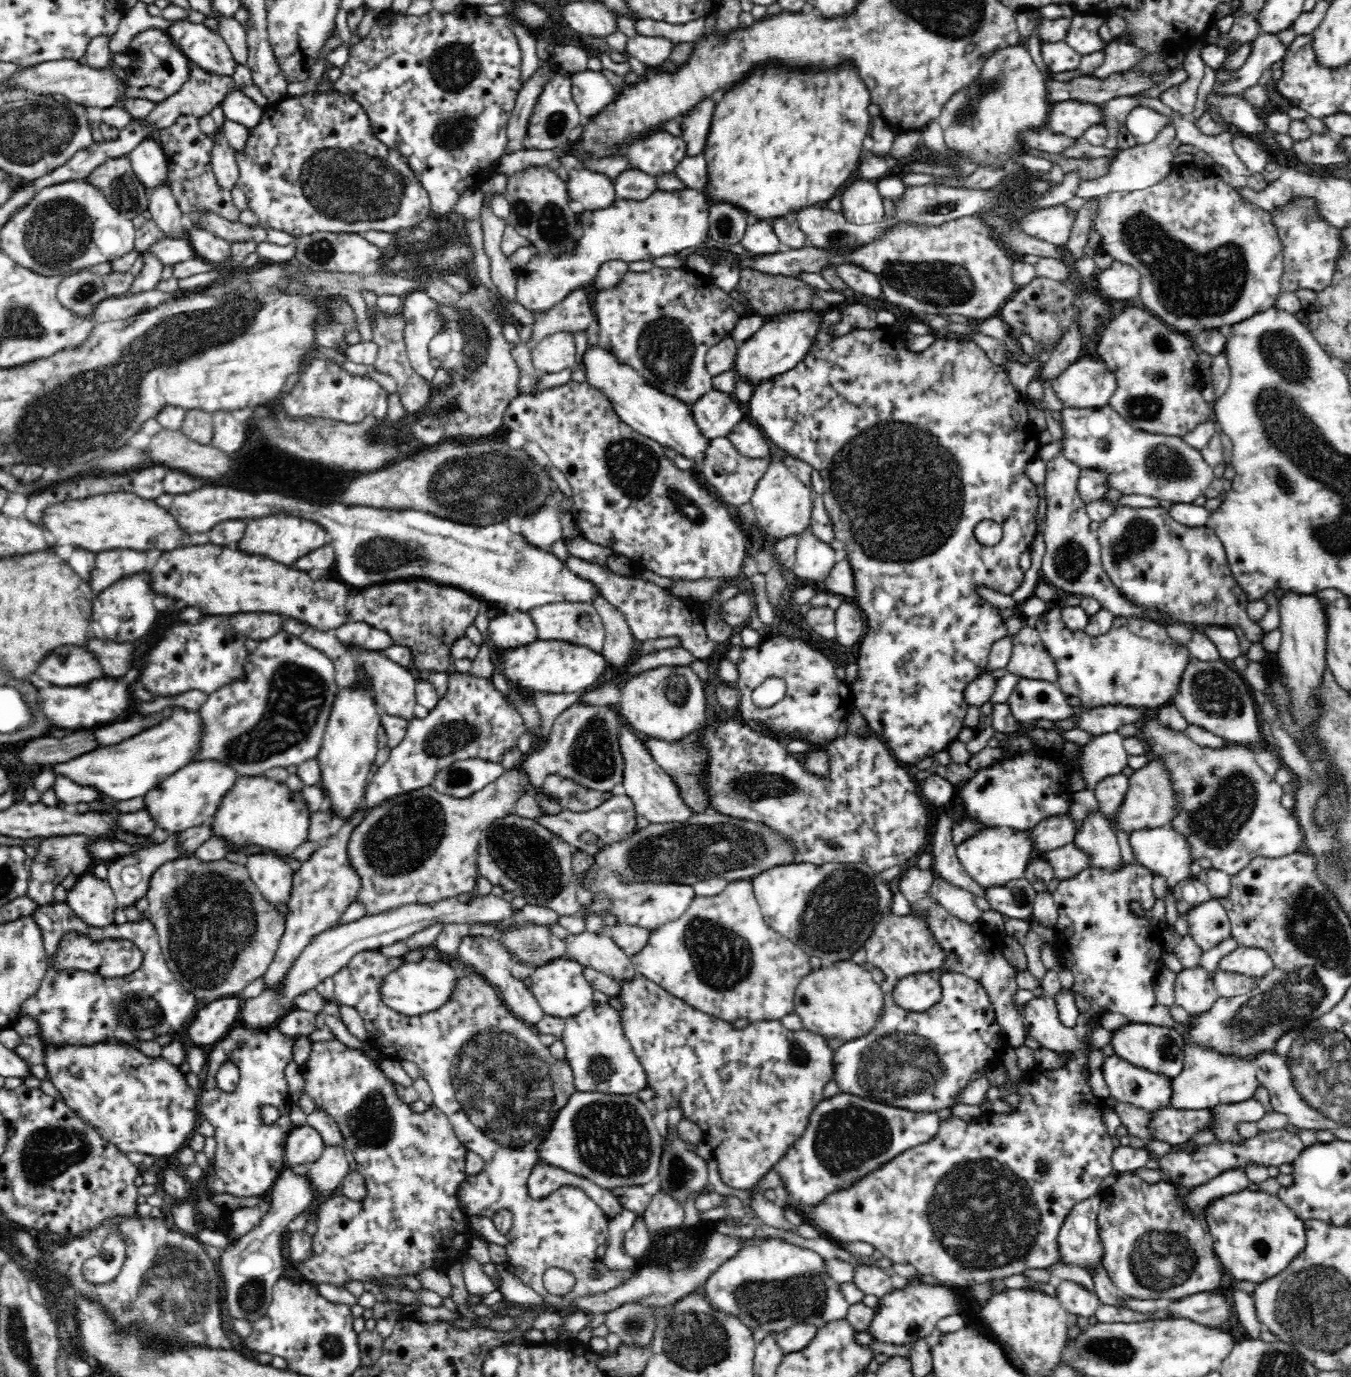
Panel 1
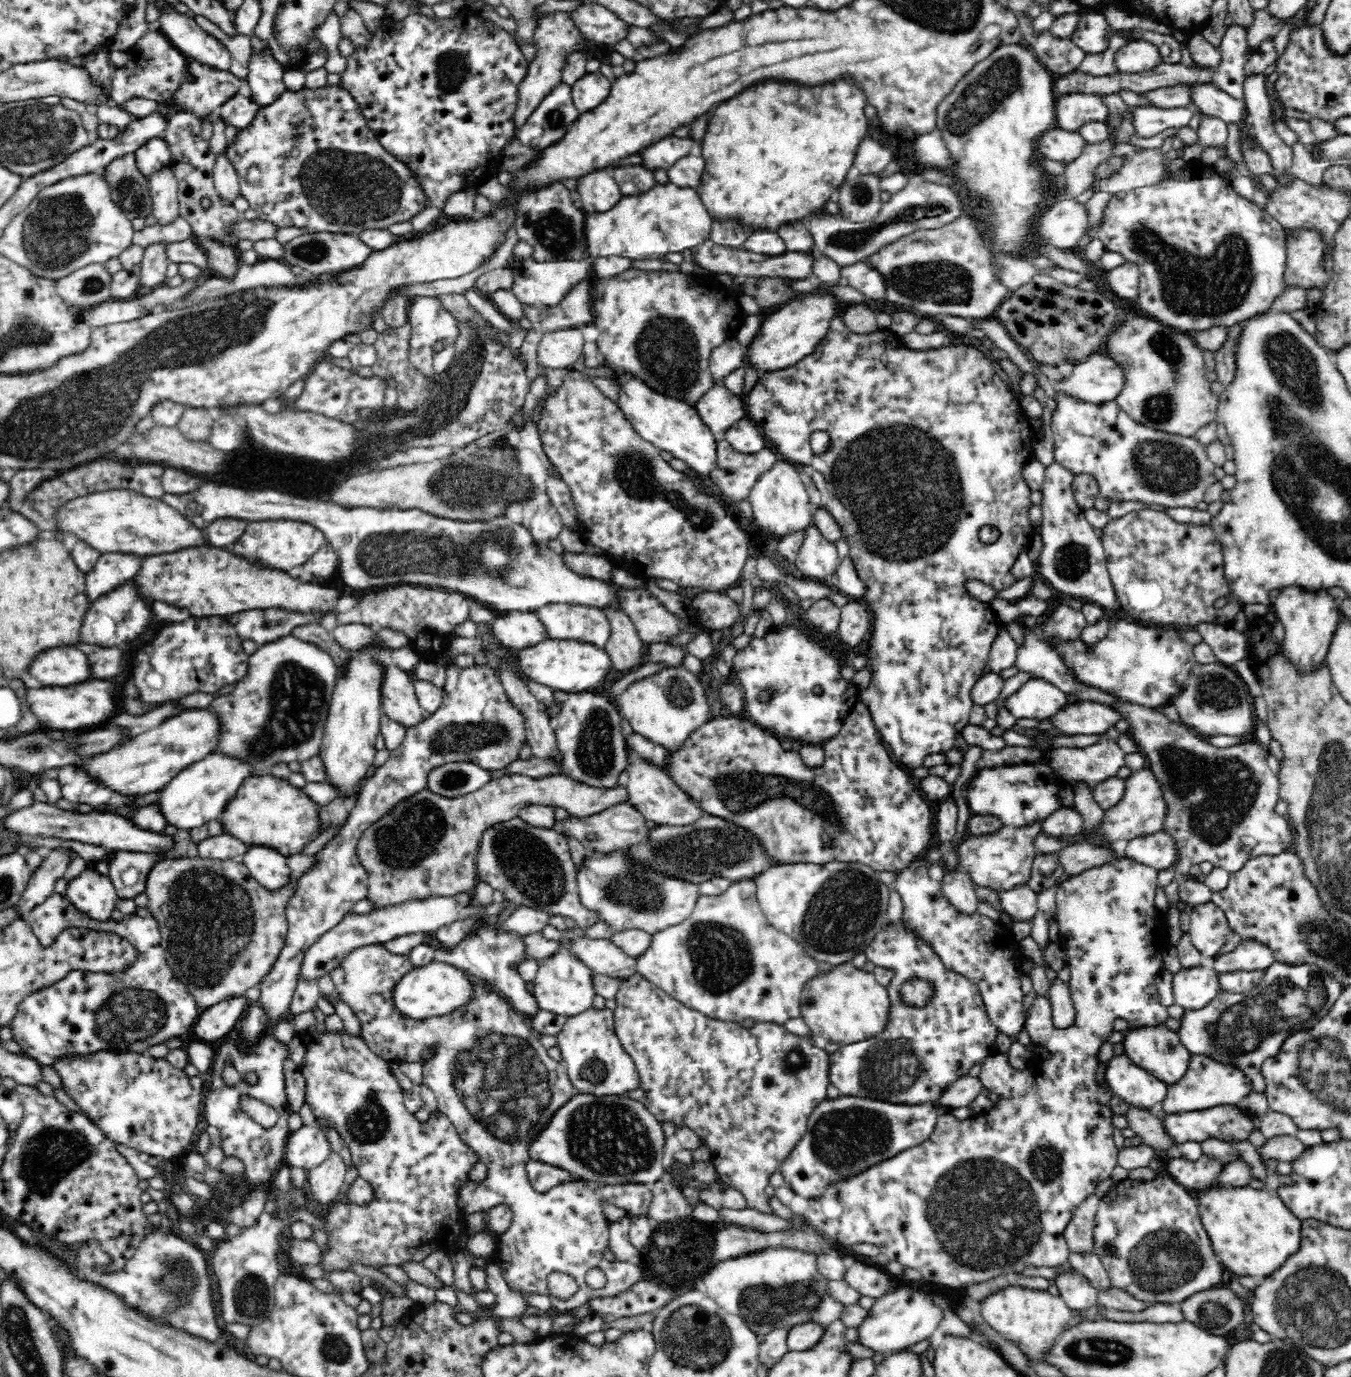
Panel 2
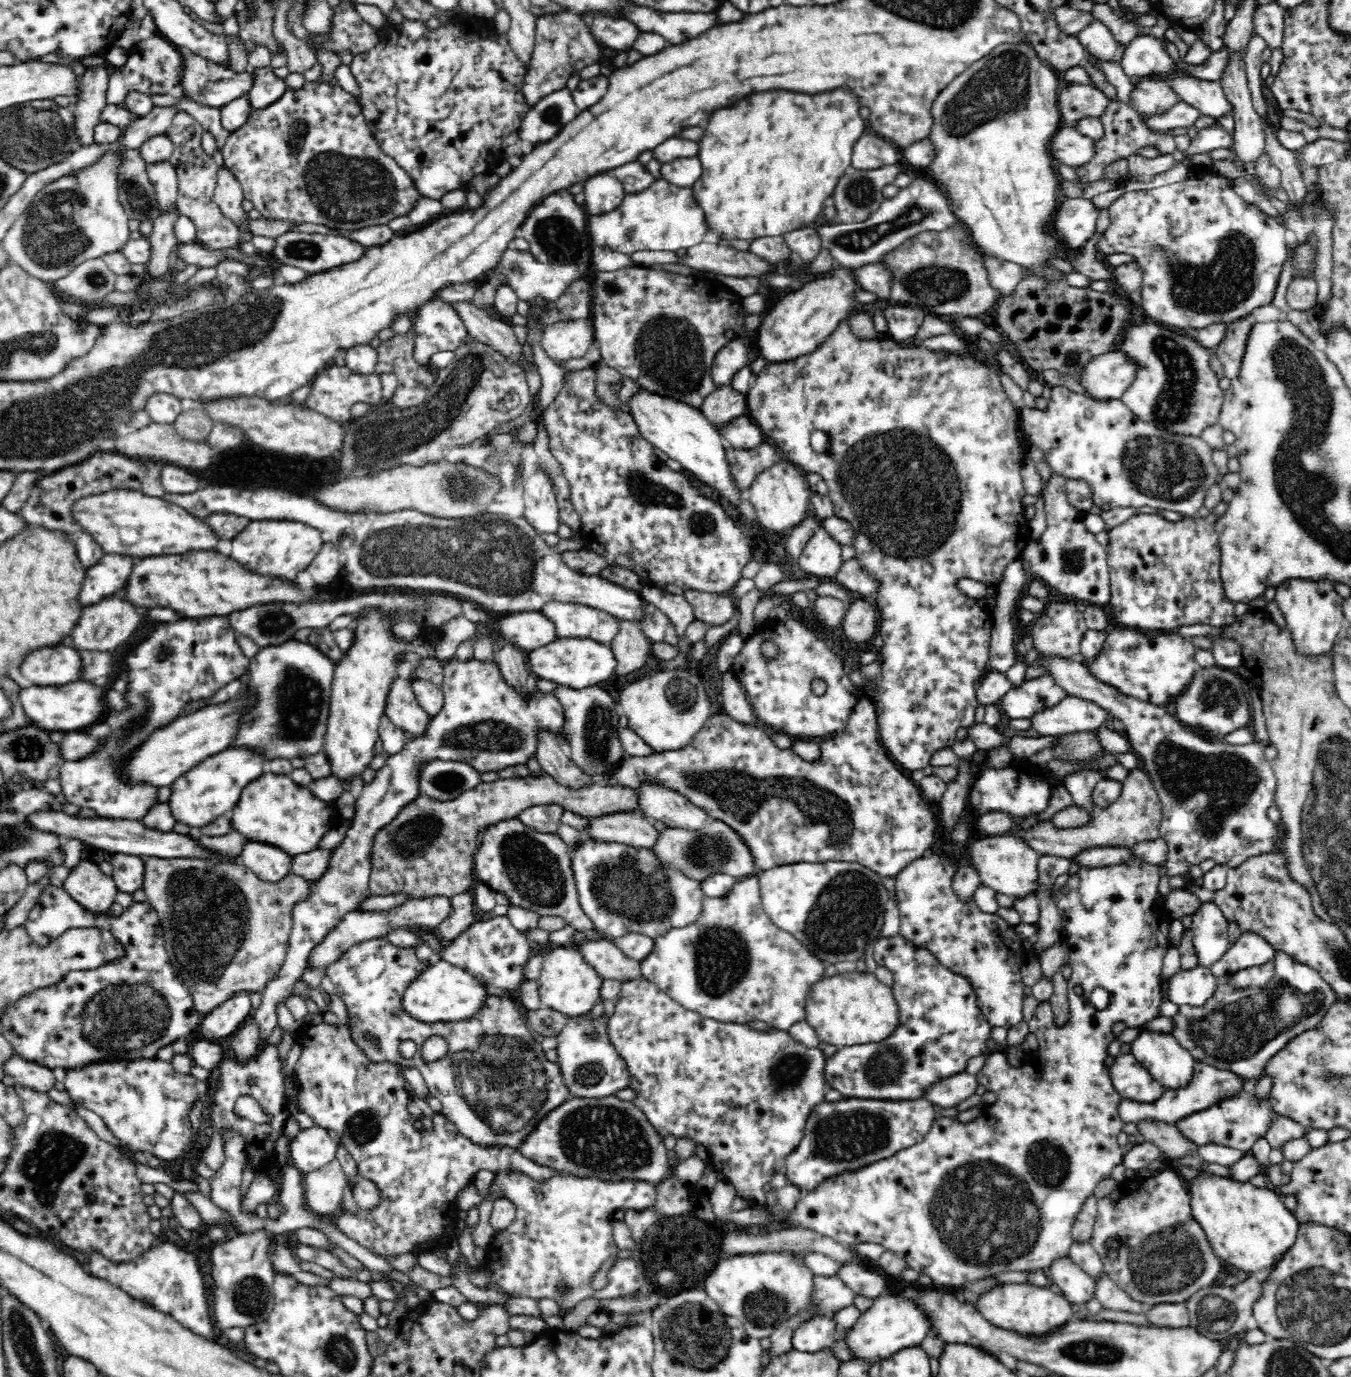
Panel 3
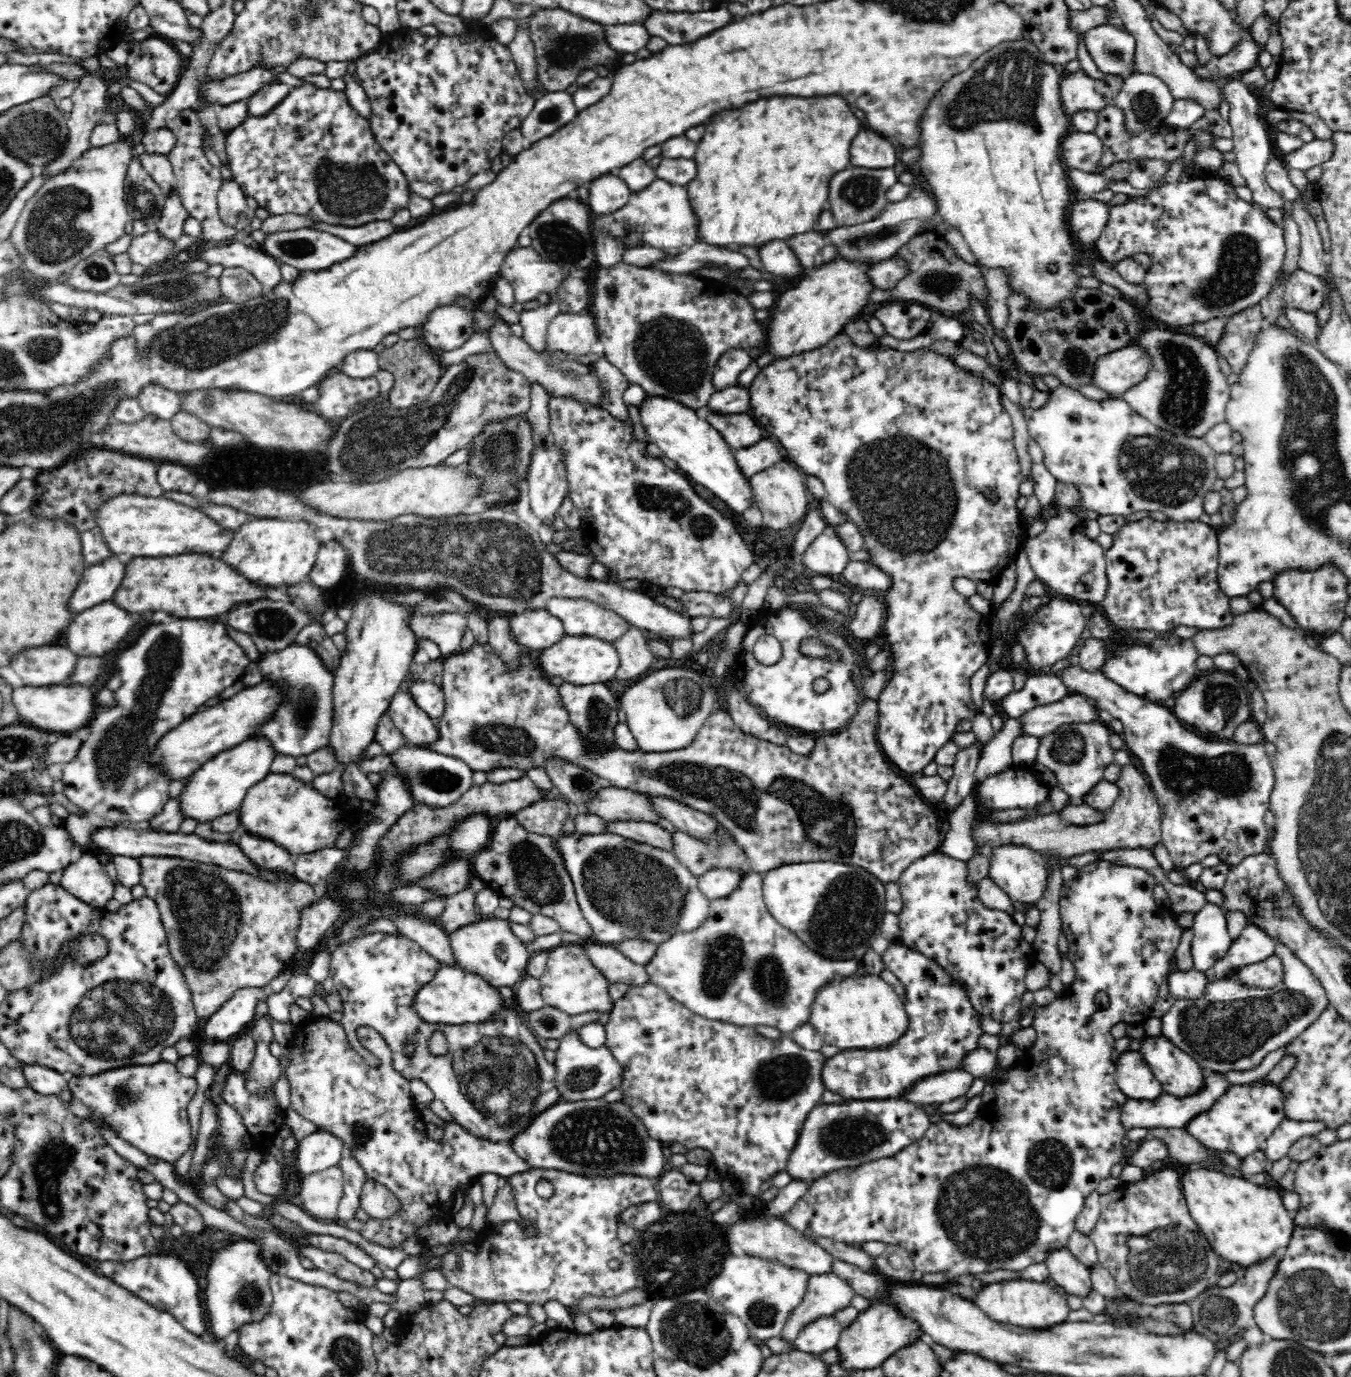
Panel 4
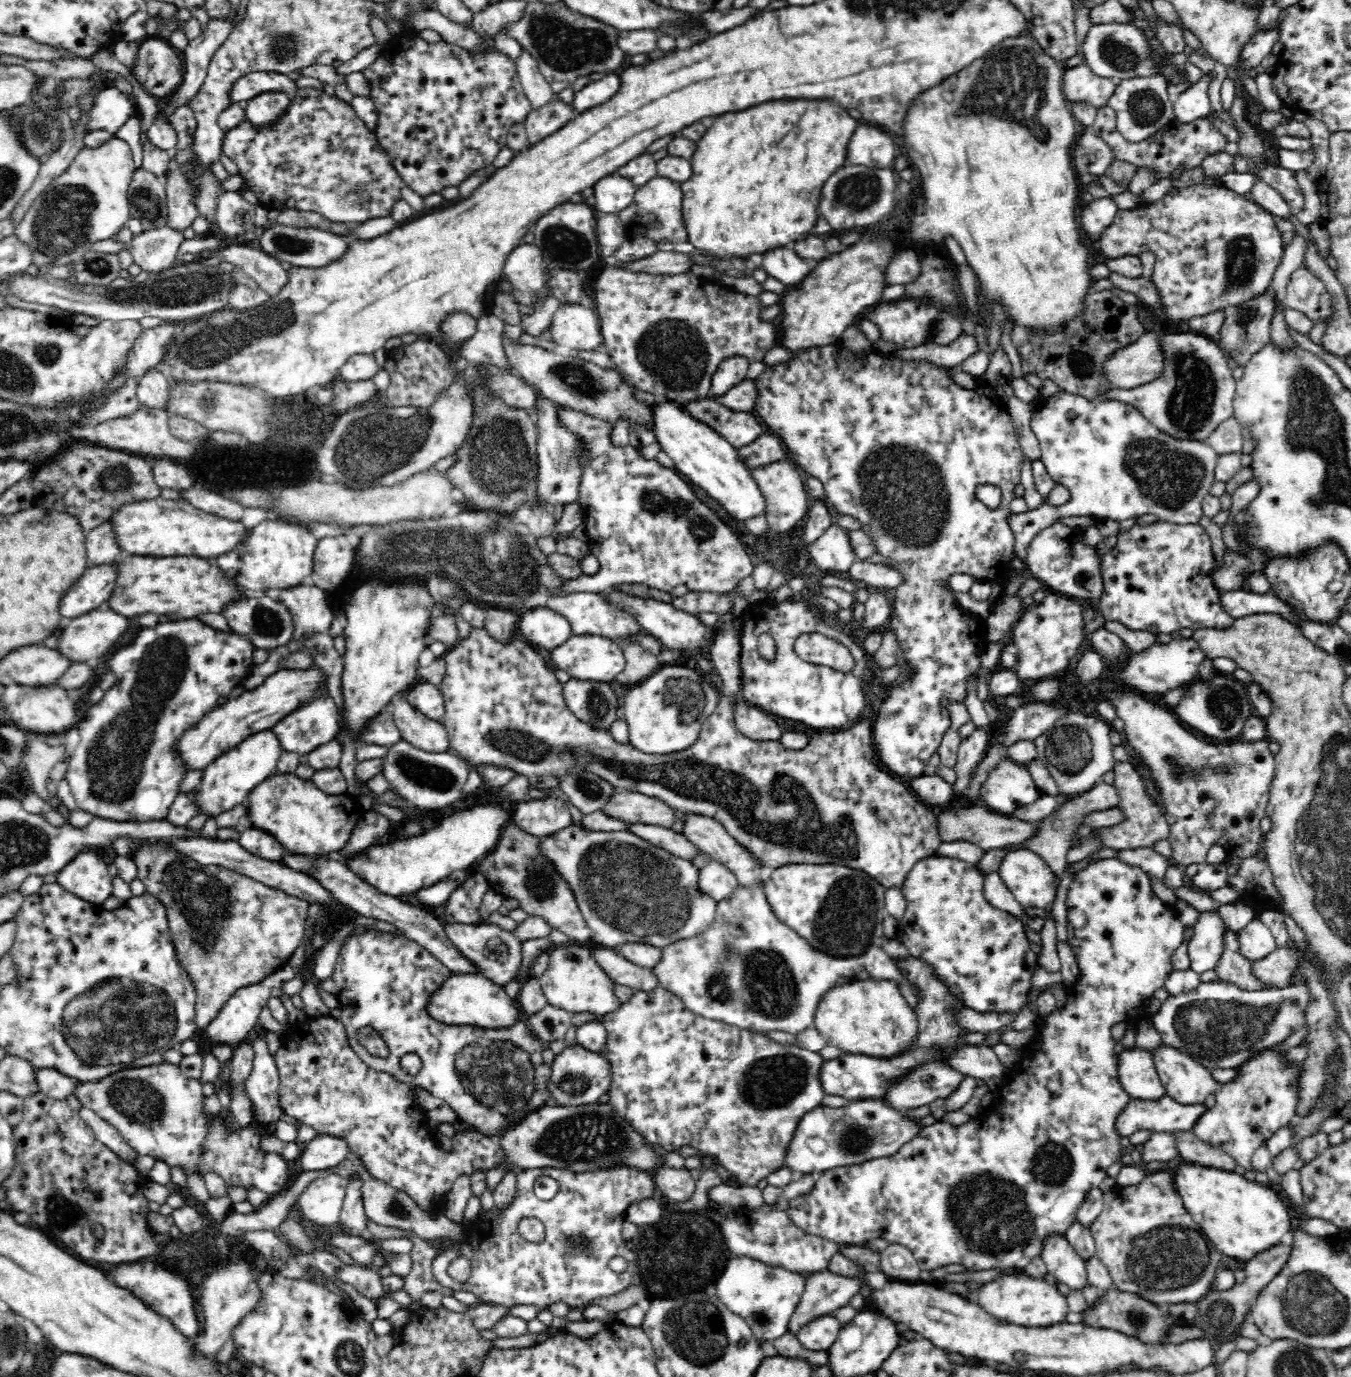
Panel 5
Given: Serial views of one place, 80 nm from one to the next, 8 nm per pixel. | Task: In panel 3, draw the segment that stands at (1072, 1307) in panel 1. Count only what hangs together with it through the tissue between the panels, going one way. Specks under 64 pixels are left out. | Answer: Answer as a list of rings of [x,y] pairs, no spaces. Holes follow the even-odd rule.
[[[1060,1258],[1047,1268],[1050,1281],[1061,1290],[1061,1294],[1072,1306],[1084,1307],[1095,1298],[1095,1282],[1070,1259]]]

